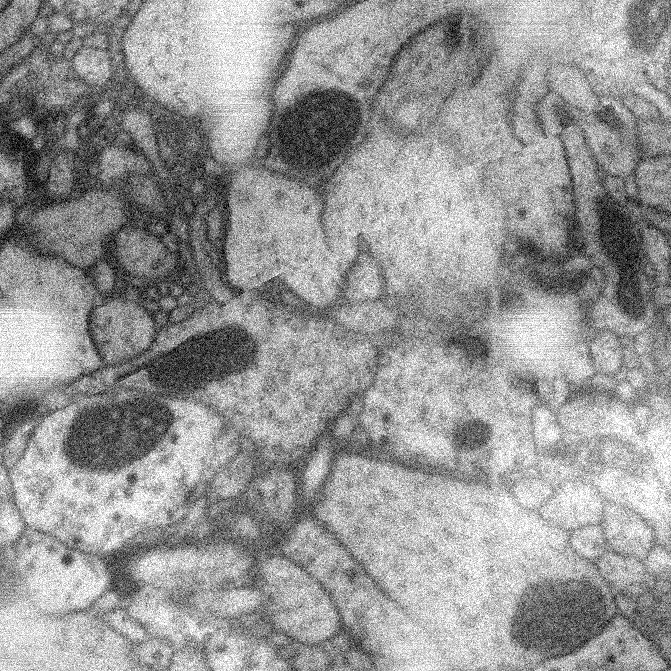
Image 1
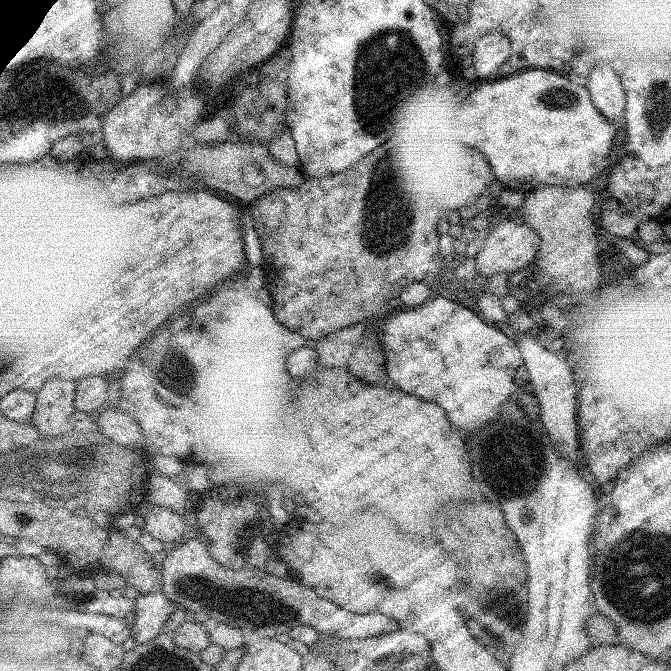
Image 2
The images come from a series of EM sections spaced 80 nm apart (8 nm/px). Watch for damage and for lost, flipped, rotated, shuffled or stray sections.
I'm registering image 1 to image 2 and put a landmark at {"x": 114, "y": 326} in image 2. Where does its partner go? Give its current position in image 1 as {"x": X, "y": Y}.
{"x": 471, "y": 514}

